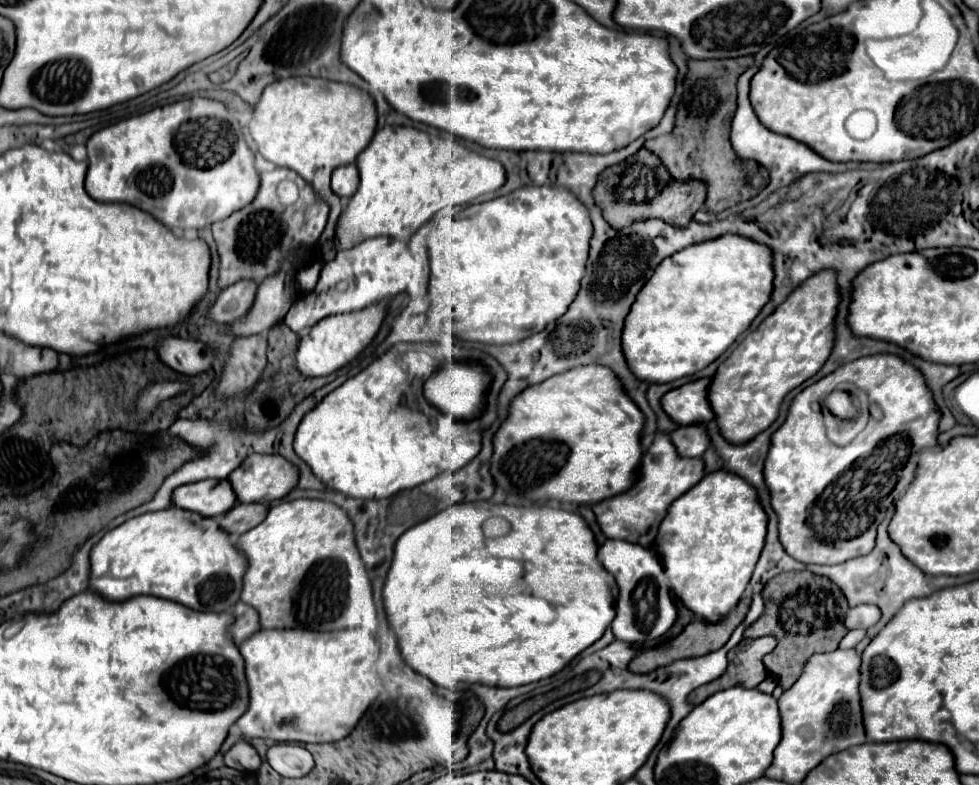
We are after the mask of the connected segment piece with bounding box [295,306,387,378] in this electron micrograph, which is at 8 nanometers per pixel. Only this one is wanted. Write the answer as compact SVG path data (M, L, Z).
M371 306L363 308L359 312L351 314L337 314L327 316L327 320L321 320L311 328L307 336L301 336L299 348L295 352L295 368L305 378L319 378L327 376L339 368L343 368L347 362L351 362L377 334L383 318L385 318L383 306Z

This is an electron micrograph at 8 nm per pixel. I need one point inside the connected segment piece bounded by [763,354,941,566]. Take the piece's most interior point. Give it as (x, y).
(830, 499)

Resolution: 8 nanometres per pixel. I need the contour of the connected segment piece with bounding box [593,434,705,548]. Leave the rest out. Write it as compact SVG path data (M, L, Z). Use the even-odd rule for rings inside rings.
M657 434L651 448L641 458L641 478L637 484L627 492L593 504L597 524L607 538L627 540L631 544L651 548L655 542L655 526L659 526L659 522L665 518L669 504L693 488L703 476L705 472L701 458L679 458L669 436Z

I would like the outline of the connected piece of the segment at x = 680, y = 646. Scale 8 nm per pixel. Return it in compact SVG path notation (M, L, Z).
M743 598L743 600L737 604L737 608L731 610L729 616L725 616L725 618L723 618L721 622L717 622L717 624L705 624L705 622L701 622L701 620L691 620L691 622L685 626L685 630L683 630L679 636L675 636L673 640L669 640L669 642L665 642L665 644L659 644L659 646L655 646L655 648L649 648L649 650L641 652L639 656L635 656L635 658L629 662L629 670L635 672L635 674L647 674L647 672L653 672L653 670L657 670L657 668L661 668L661 666L667 666L667 664L675 662L675 660L705 656L705 654L709 654L709 652L719 650L719 648L731 638L733 630L743 622L745 614L749 612L749 604L751 604L751 598Z

